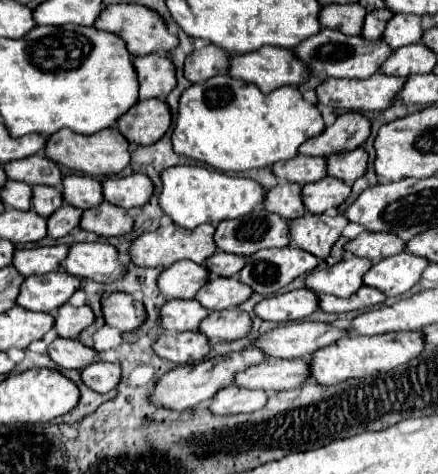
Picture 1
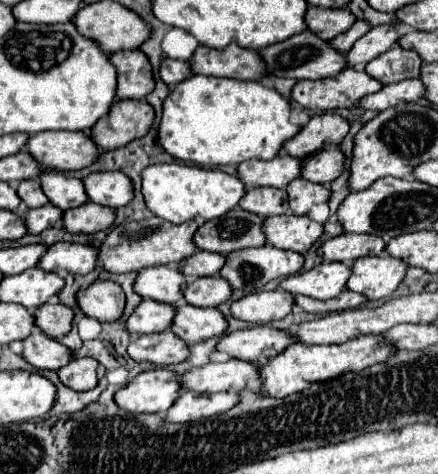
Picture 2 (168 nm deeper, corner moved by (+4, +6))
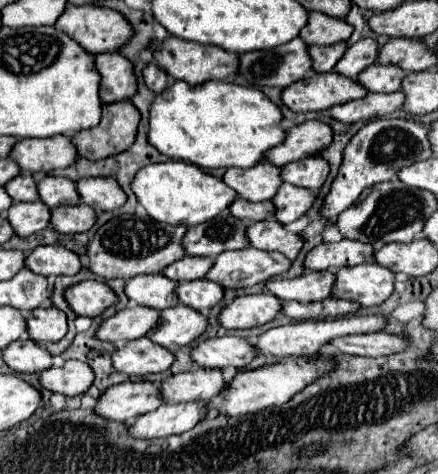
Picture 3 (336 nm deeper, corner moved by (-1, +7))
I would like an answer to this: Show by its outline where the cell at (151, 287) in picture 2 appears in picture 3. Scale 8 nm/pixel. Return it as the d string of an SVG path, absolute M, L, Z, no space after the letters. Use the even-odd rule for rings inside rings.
M147 274L135 276L125 284L125 294L139 306L165 310L177 304L175 296L177 282L161 276L161 274Z

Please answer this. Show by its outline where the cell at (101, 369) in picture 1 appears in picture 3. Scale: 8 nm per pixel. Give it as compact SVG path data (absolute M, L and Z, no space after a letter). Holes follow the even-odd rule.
M67 360L55 364L39 374L39 382L45 390L63 396L79 396L93 384L93 370L79 360Z

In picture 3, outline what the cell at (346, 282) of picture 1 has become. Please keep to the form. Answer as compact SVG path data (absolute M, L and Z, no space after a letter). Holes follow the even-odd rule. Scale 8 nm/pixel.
M303 272L291 280L267 280L265 290L279 300L319 302L331 296L333 282L333 272Z

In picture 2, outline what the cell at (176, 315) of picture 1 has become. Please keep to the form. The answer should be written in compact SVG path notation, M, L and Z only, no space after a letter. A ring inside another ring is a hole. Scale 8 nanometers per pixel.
M142 301L126 321L126 329L134 335L166 331L168 321L172 321L172 313L176 313L174 305L160 305L158 301Z

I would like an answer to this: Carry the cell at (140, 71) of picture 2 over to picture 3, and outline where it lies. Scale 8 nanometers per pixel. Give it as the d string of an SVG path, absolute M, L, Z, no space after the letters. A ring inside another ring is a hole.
M119 52L95 54L95 68L101 76L101 102L121 102L129 100L137 92L137 80L133 74L133 64L125 60Z

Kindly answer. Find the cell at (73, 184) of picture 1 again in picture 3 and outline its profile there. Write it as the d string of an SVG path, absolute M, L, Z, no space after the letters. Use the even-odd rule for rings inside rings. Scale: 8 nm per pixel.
M45 176L37 182L39 198L45 206L57 208L63 204L77 204L79 194L75 188L75 182L69 178L57 178L57 176Z

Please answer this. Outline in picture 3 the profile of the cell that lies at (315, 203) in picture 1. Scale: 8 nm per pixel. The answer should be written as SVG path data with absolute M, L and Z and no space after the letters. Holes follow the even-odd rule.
M281 184L277 194L271 198L275 206L275 218L281 224L289 224L301 218L313 204L315 194L305 188L297 188L293 184Z

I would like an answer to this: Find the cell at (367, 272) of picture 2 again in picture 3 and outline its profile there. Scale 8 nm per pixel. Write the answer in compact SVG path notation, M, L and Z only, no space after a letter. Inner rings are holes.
M359 264L335 272L331 298L351 300L363 308L379 306L393 292L393 272L379 264Z

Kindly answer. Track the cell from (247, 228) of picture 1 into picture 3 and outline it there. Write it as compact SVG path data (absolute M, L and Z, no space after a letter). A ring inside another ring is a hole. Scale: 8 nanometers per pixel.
M223 210L209 222L193 226L181 240L185 254L189 256L219 256L227 250L241 250L249 246L245 236L245 224L231 216L229 210Z

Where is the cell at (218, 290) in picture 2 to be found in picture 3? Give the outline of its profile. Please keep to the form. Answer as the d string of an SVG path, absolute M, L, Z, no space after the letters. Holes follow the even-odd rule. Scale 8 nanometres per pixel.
M209 280L179 282L175 292L177 292L177 298L181 304L185 304L201 314L207 314L223 298L223 288Z

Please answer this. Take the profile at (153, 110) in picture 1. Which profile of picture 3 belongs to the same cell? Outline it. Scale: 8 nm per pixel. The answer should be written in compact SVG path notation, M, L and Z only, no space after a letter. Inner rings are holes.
M129 102L103 104L101 122L95 128L69 136L77 156L87 160L103 160L117 152L125 152L135 140L141 114Z

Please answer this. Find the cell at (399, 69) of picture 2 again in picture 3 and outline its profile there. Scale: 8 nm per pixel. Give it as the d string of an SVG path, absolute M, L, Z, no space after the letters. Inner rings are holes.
M373 64L357 76L357 82L367 92L397 92L401 88L403 76L405 76L405 72L399 66Z

